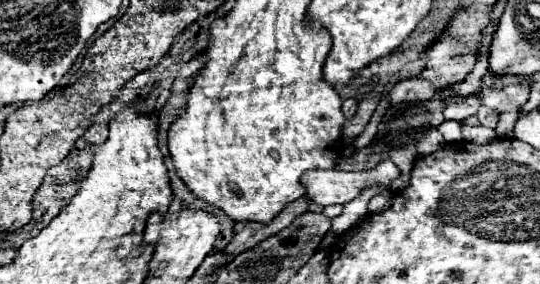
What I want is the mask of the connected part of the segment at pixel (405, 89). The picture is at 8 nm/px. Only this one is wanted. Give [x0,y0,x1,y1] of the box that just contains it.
[390,76,436,106]

